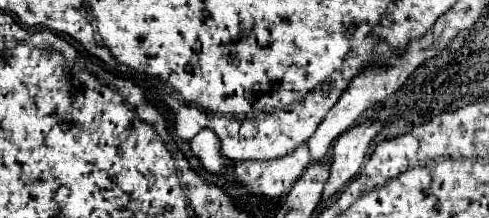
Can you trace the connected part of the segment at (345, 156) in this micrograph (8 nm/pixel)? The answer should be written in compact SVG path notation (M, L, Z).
M370 121L352 127L346 131L340 139L336 139L332 147L332 165L330 165L330 177L322 191L322 201L328 201L336 193L342 193L346 183L352 181L366 157L366 151L376 137L376 133L382 129L382 125L372 125Z

